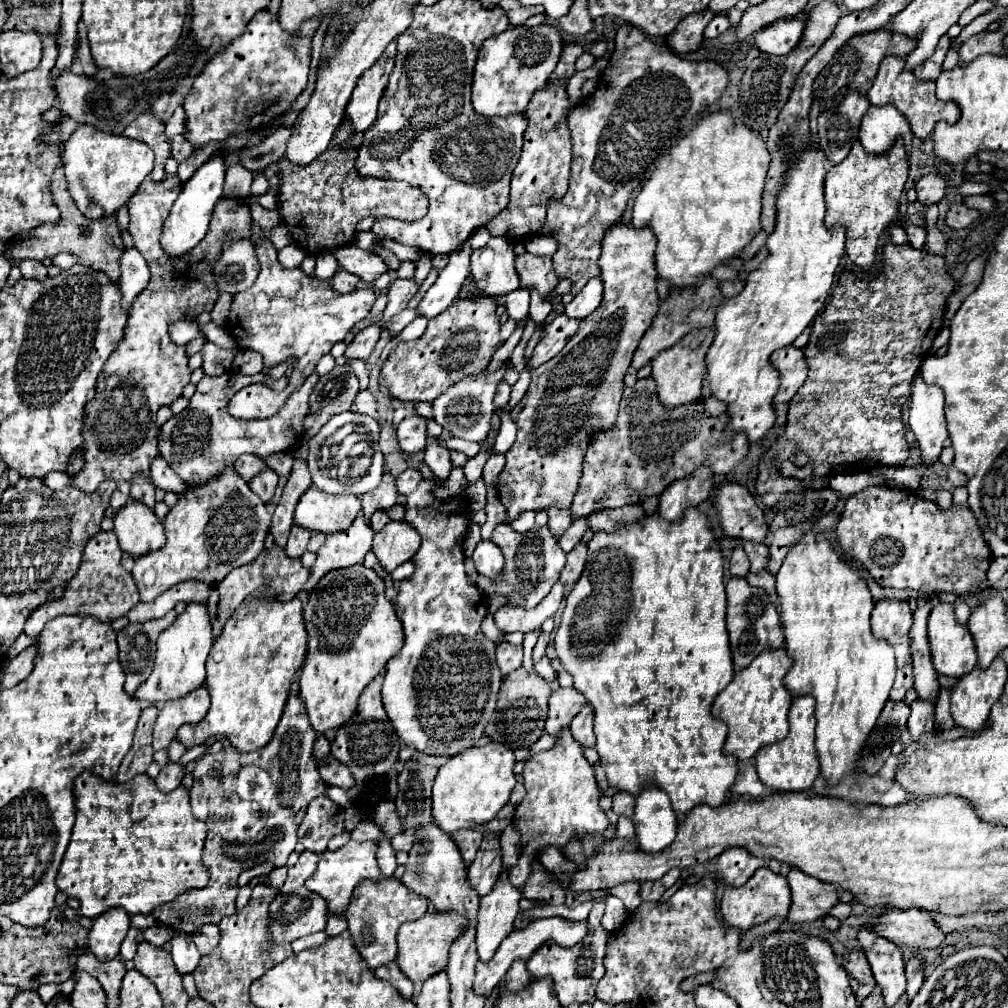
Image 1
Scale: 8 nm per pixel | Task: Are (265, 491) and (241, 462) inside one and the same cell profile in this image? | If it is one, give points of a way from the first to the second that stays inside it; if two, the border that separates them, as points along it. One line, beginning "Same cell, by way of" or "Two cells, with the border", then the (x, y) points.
Two cells, with the border (248, 482), (250, 482), (254, 477), (256, 477), (257, 474), (262, 473), (262, 471), (264, 471), (264, 469), (268, 467)

